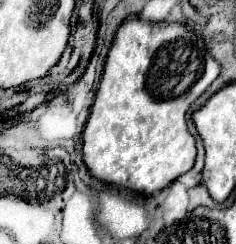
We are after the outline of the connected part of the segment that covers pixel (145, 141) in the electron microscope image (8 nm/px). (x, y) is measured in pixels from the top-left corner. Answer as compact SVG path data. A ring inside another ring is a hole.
M128 18L114 36L100 88L82 132L84 164L90 174L106 184L116 184L144 196L160 192L186 174L196 162L196 140L188 132L186 112L218 74L220 64L208 54L204 40L190 32L186 24L156 24L140 18Z

